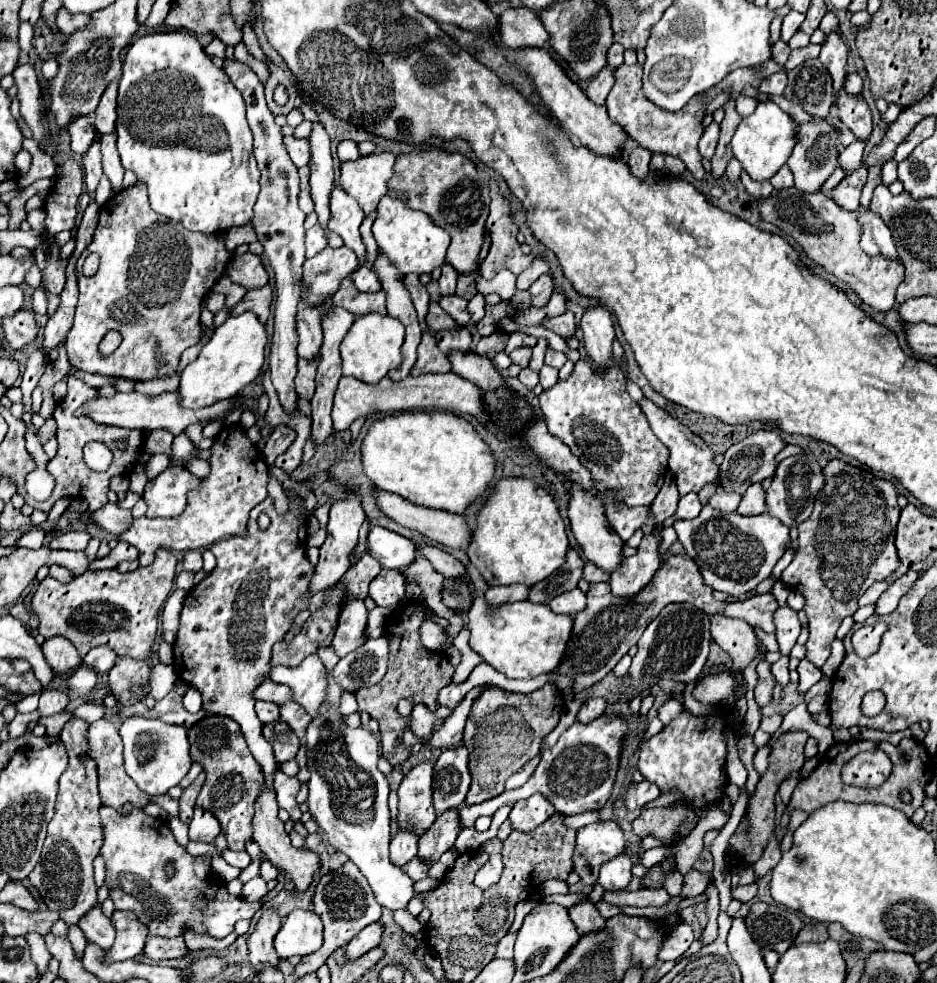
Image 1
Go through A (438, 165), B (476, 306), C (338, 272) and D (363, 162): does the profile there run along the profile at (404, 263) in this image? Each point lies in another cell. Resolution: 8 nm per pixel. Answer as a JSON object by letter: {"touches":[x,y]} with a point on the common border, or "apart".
{"A":{"touches":[429,217]},"B":"apart","C":"apart","D":{"touches":[380,199]}}

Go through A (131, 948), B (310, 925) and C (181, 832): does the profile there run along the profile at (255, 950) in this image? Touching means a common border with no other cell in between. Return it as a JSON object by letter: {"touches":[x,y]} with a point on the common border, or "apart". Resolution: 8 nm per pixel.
{"A":"apart","B":{"touches":[273,940]},"C":"apart"}

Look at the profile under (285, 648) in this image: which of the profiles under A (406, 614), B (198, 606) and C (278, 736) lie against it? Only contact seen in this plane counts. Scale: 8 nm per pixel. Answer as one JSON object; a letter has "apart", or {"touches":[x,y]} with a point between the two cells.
{"A":"apart","B":{"touches":[272,652]},"C":"apart"}

